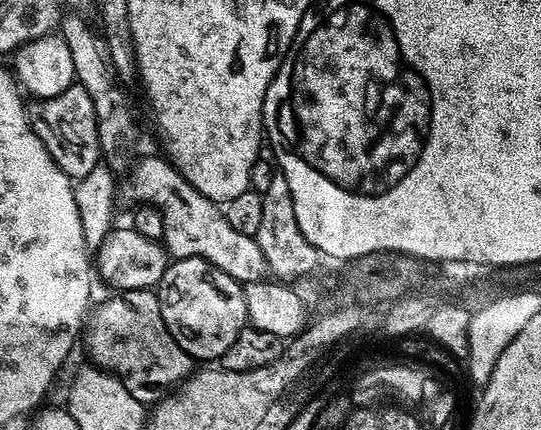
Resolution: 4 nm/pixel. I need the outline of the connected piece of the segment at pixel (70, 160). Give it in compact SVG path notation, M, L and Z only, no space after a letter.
M74 82L61 94L45 99L34 99L28 105L29 124L39 134L39 142L47 146L47 154L67 174L69 179L78 182L85 176L94 175L102 163L102 154L97 129L95 104L90 94L78 82Z

